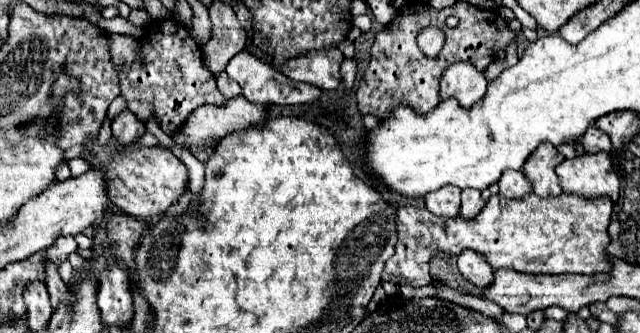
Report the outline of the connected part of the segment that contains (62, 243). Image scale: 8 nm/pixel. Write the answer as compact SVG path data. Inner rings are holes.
M63 236L63 238L57 238L47 250L45 250L45 254L47 254L47 260L51 260L51 262L55 262L57 266L63 262L63 260L67 260L67 256L71 254L71 252L75 252L77 250L77 242L73 240L73 236Z

